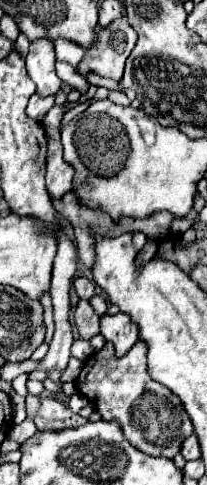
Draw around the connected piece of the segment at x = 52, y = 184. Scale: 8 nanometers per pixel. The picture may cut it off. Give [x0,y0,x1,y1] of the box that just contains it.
[46,132,73,198]

